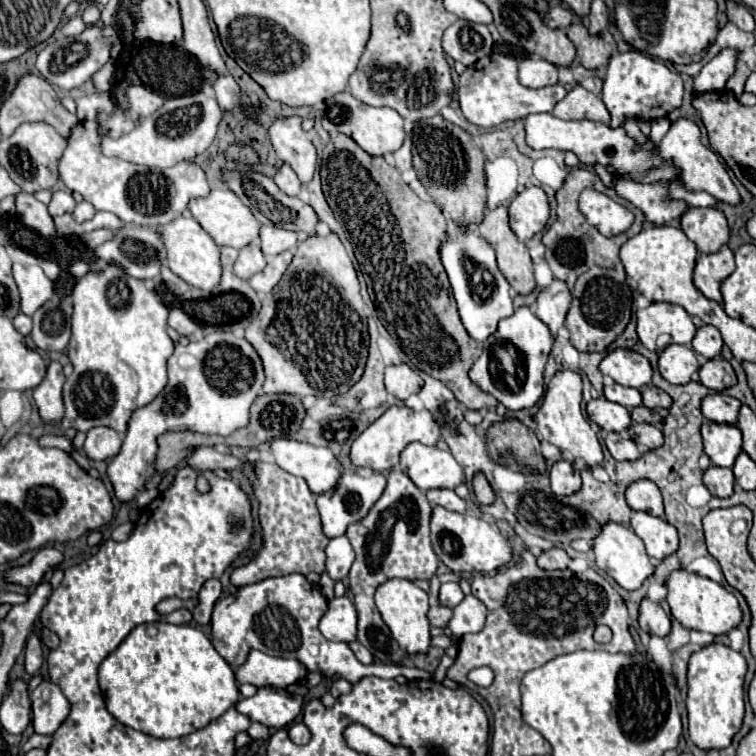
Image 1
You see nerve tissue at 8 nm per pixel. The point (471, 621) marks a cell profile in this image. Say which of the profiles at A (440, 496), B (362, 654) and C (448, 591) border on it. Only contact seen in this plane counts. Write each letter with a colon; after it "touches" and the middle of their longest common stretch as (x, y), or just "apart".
A: apart
B: apart
C: touches (459, 602)

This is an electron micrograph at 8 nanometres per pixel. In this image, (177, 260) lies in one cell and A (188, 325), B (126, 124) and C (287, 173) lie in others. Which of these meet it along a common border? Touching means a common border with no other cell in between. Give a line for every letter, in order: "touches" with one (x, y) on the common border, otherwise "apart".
A: apart
B: touches (171, 220)
C: apart

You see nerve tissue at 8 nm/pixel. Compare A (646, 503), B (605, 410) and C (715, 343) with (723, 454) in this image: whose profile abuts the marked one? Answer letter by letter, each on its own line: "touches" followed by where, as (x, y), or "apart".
A: apart
B: apart
C: apart

